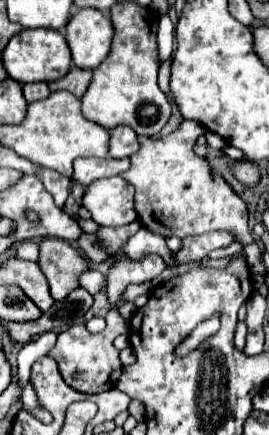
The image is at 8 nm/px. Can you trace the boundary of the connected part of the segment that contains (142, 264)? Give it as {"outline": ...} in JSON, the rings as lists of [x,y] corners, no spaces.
{"outline":[[[149,254],[141,260],[131,260],[127,256],[119,256],[107,274],[107,294],[109,302],[117,304],[121,292],[127,284],[141,284],[147,280],[153,280],[157,274],[161,274],[167,268],[163,258],[159,254]]]}

